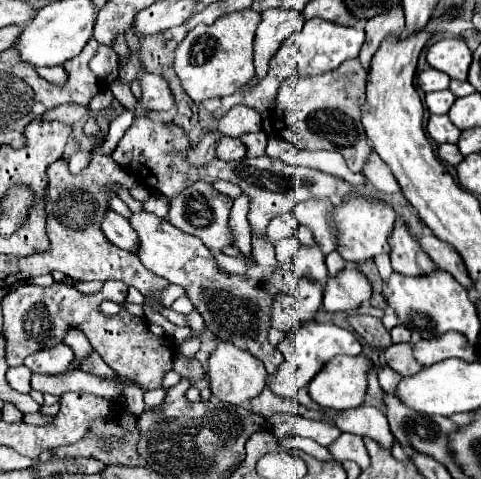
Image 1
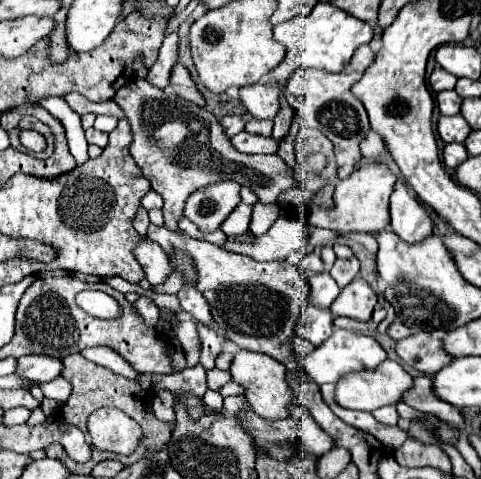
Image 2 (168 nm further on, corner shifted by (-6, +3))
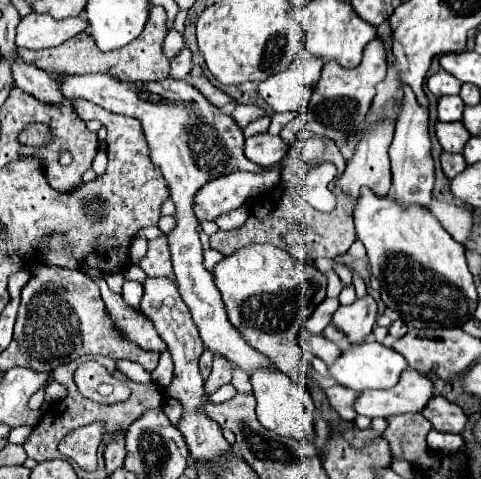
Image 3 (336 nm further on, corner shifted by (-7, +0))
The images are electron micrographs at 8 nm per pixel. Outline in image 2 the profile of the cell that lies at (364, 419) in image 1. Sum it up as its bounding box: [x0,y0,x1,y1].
[372,406,398,426]

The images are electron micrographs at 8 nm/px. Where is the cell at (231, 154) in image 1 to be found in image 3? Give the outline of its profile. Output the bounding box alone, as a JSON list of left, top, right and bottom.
[245,133,289,167]

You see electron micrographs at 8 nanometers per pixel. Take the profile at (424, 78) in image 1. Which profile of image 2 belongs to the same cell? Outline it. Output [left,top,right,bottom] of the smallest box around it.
[430,66,456,92]

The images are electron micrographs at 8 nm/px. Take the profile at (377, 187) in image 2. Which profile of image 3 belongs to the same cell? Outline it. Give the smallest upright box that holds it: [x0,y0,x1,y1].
[337,119,395,199]

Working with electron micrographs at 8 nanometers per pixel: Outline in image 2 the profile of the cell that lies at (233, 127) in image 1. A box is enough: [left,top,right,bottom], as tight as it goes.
[238,82,282,120]

